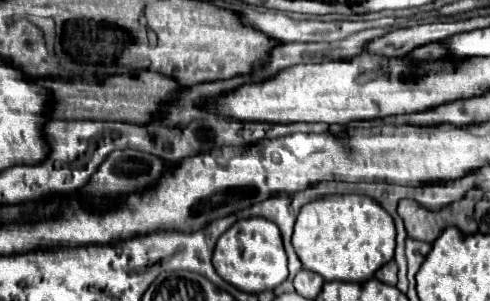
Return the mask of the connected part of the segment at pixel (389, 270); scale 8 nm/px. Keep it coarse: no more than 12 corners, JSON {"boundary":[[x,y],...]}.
{"boundary":[[394,261],[376,271],[376,279],[396,285],[398,267]]}

